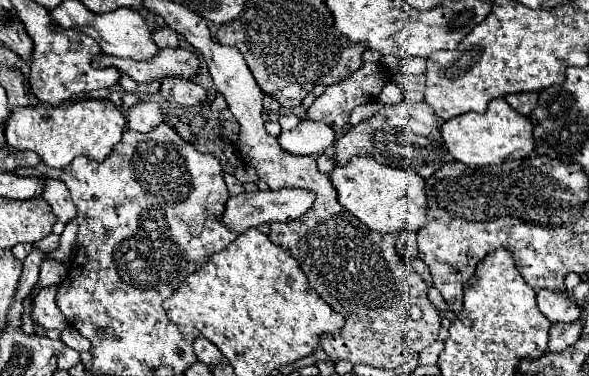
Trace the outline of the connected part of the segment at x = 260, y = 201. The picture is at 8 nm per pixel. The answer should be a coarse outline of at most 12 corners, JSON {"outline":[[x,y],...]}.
{"outline":[[307,189],[241,193],[227,201],[223,223],[243,233],[287,223],[309,211]]}

